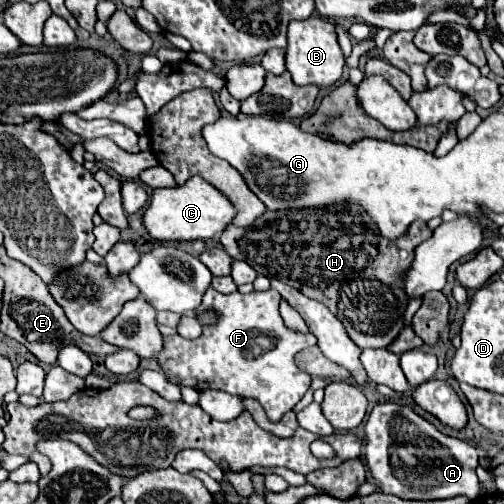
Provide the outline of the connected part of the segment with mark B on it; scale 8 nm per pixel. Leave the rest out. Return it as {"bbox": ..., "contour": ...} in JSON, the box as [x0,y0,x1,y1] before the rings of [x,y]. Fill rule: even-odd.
{"bbox":[286,16,344,86],"contour":[[[312,16],[308,20],[292,20],[288,26],[288,48],[286,48],[286,68],[298,86],[316,84],[332,86],[340,80],[344,68],[344,54],[336,40],[336,30],[330,20]]]}

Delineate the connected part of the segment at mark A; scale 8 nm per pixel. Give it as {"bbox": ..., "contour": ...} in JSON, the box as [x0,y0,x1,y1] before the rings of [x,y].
{"bbox":[366,402,480,500],"contour":[[[394,402],[376,404],[366,422],[366,462],[372,478],[378,482],[384,494],[394,494],[404,500],[438,500],[452,496],[468,496],[470,500],[480,498],[480,482],[476,476],[478,454],[476,448],[438,432],[430,422],[414,414],[408,406]]]}

